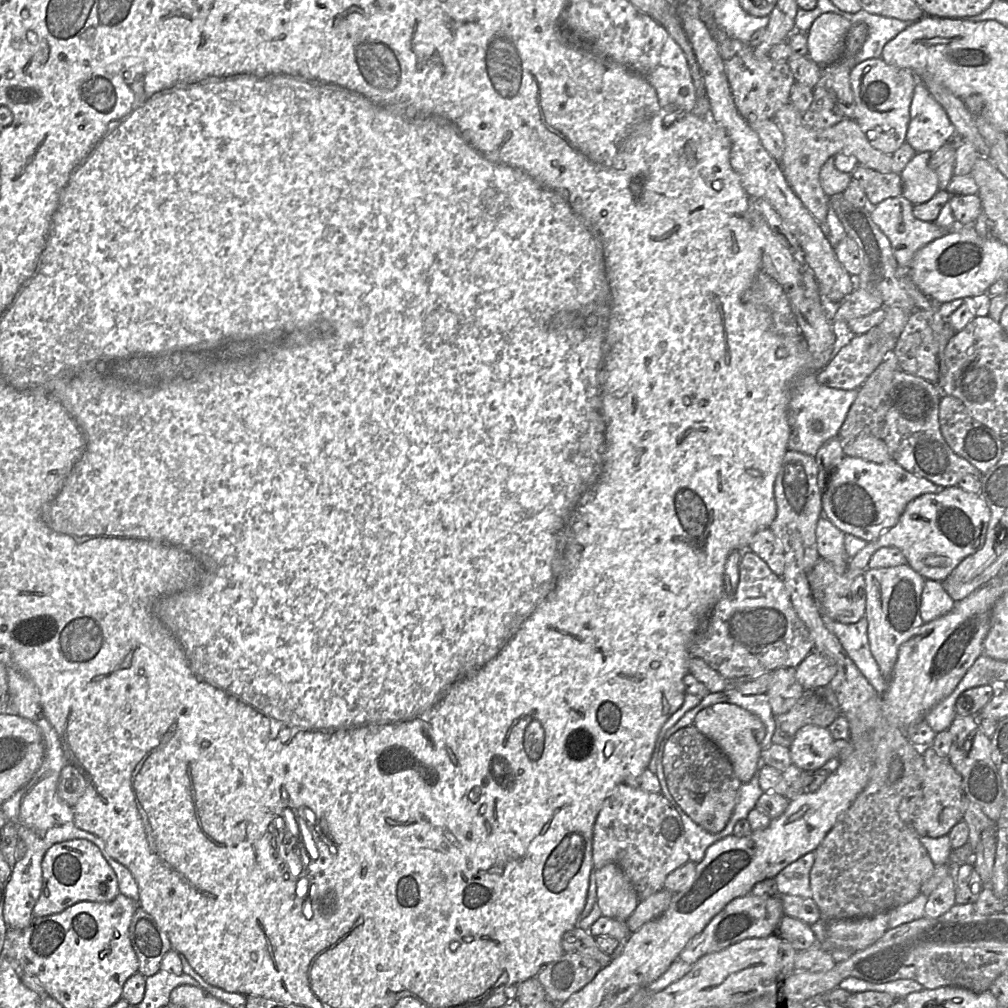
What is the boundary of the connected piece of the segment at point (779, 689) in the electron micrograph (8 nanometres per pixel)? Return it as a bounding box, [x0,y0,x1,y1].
[766,667,803,717]

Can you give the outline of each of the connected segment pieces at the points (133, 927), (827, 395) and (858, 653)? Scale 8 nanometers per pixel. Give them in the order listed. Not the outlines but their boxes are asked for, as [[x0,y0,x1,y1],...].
[[129,907,172,978],[788,372,857,456],[828,615,888,695]]

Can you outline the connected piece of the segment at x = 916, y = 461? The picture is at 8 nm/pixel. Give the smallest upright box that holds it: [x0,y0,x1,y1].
[885,370,982,487]

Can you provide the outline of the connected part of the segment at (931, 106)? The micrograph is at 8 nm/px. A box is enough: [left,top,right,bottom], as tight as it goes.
[905,81,955,153]

